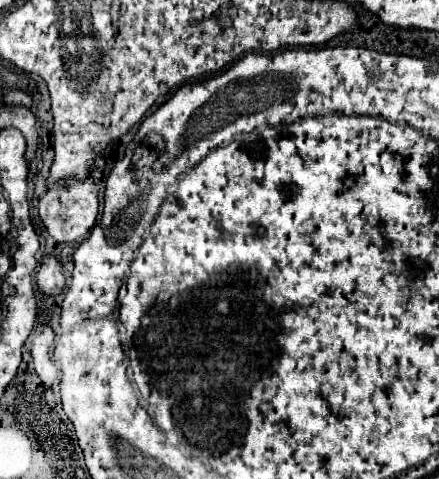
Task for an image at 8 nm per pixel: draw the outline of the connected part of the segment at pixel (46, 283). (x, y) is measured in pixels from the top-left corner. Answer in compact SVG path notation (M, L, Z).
M46 254L36 274L36 282L42 294L58 296L64 288L64 266L54 254Z

